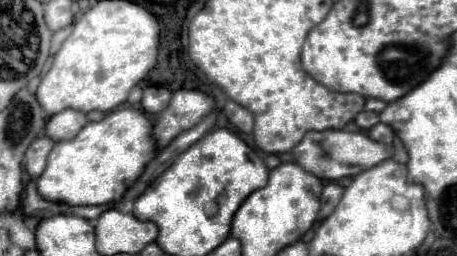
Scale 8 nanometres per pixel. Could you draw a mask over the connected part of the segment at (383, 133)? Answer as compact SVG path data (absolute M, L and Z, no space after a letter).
M386 123L374 125L374 127L368 131L368 135L370 135L374 141L382 141L384 145L392 145L392 143L394 143L394 131L392 131L390 125L386 125Z

